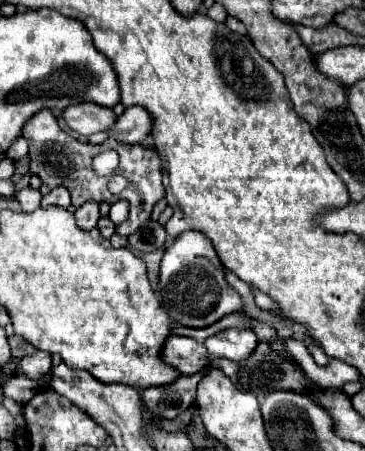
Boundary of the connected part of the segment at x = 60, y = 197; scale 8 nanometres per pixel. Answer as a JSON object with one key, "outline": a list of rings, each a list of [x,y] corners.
{"outline":[[[64,186],[54,188],[52,192],[48,192],[48,194],[42,198],[42,208],[48,208],[48,206],[70,208],[70,192],[68,192]]]}

